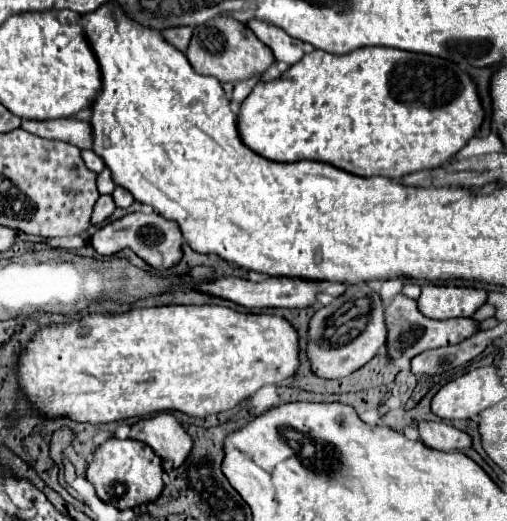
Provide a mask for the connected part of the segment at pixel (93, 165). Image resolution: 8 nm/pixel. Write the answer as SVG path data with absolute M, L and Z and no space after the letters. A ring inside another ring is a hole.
M83 151L81 157L83 157L85 165L87 165L91 171L95 171L95 173L101 173L101 171L105 169L103 159L99 159L99 155L95 155L95 151Z

